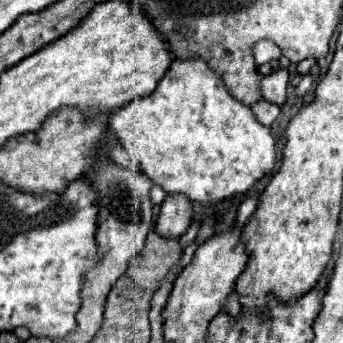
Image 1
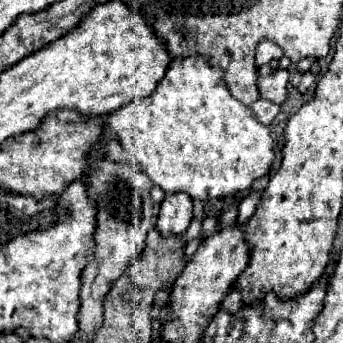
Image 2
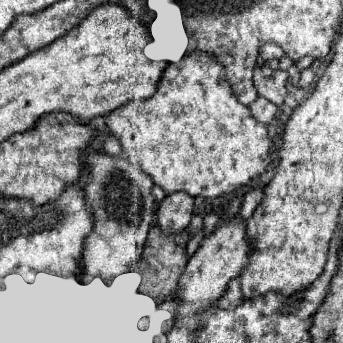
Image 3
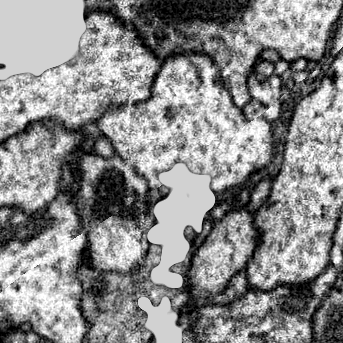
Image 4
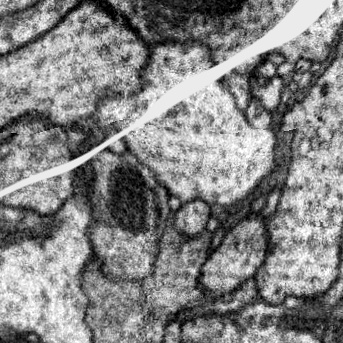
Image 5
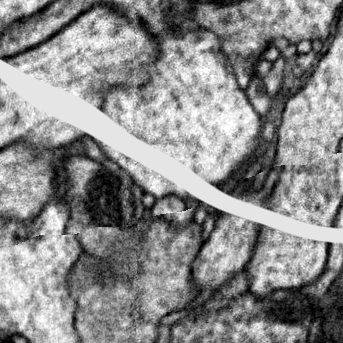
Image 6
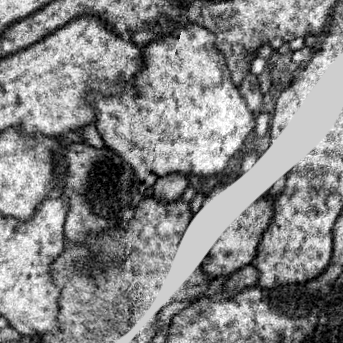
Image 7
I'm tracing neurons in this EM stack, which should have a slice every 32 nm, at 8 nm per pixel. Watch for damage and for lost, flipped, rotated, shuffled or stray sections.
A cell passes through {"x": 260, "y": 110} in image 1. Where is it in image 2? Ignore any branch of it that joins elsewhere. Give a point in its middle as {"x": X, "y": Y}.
{"x": 266, "y": 112}

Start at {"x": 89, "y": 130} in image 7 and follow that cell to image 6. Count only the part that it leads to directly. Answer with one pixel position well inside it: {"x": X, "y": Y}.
{"x": 93, "y": 152}

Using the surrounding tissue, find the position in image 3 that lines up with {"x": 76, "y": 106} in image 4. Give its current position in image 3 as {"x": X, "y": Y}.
{"x": 82, "y": 102}

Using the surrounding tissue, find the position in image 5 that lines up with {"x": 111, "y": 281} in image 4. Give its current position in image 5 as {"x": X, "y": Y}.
{"x": 117, "y": 291}

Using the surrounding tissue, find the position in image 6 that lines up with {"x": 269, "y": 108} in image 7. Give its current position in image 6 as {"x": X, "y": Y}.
{"x": 277, "y": 114}

